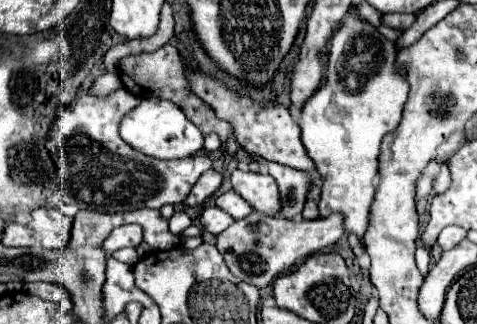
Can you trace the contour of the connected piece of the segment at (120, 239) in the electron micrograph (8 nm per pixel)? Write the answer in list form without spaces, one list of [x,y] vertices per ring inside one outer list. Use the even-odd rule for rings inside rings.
[[[126,224],[120,228],[114,228],[110,232],[110,236],[104,240],[102,248],[108,256],[112,256],[116,252],[116,248],[124,248],[124,246],[136,246],[142,242],[142,228],[138,224]]]

